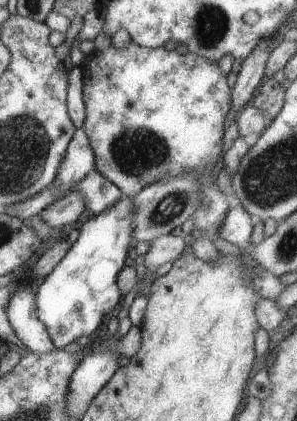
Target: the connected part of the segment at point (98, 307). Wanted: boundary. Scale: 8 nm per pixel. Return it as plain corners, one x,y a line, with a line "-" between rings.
132,196
120,198
116,206
110,206
110,210
86,220
80,228
78,240
36,290
36,316
56,349
63,350
82,336
95,337
105,322
104,316
120,302
122,294
117,286
117,277
125,268
132,242
132,202

